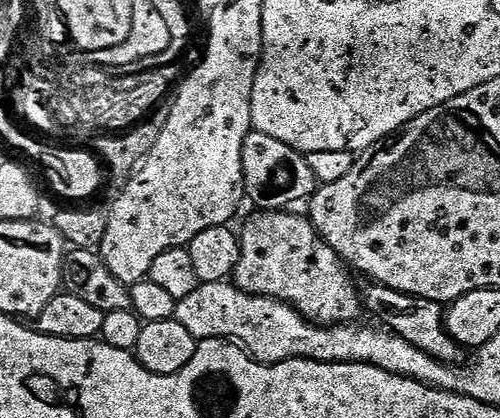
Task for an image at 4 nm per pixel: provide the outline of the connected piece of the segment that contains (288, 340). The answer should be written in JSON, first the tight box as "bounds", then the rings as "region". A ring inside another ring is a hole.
{"bounds":[175,282,445,387],"region":[[[235,282],[201,283],[190,297],[176,300],[175,319],[198,341],[201,339],[222,339],[235,341],[243,347],[253,359],[260,363],[284,363],[288,359],[313,359],[319,363],[369,363],[378,369],[386,369],[386,373],[394,373],[401,377],[410,377],[414,381],[424,383],[427,387],[444,387],[445,364],[430,357],[430,353],[422,353],[418,345],[410,345],[402,337],[392,331],[376,327],[359,327],[359,322],[337,323],[335,325],[321,325],[305,318],[292,307],[290,303],[283,303],[280,299],[271,299],[265,295],[251,295],[240,290]]]}

